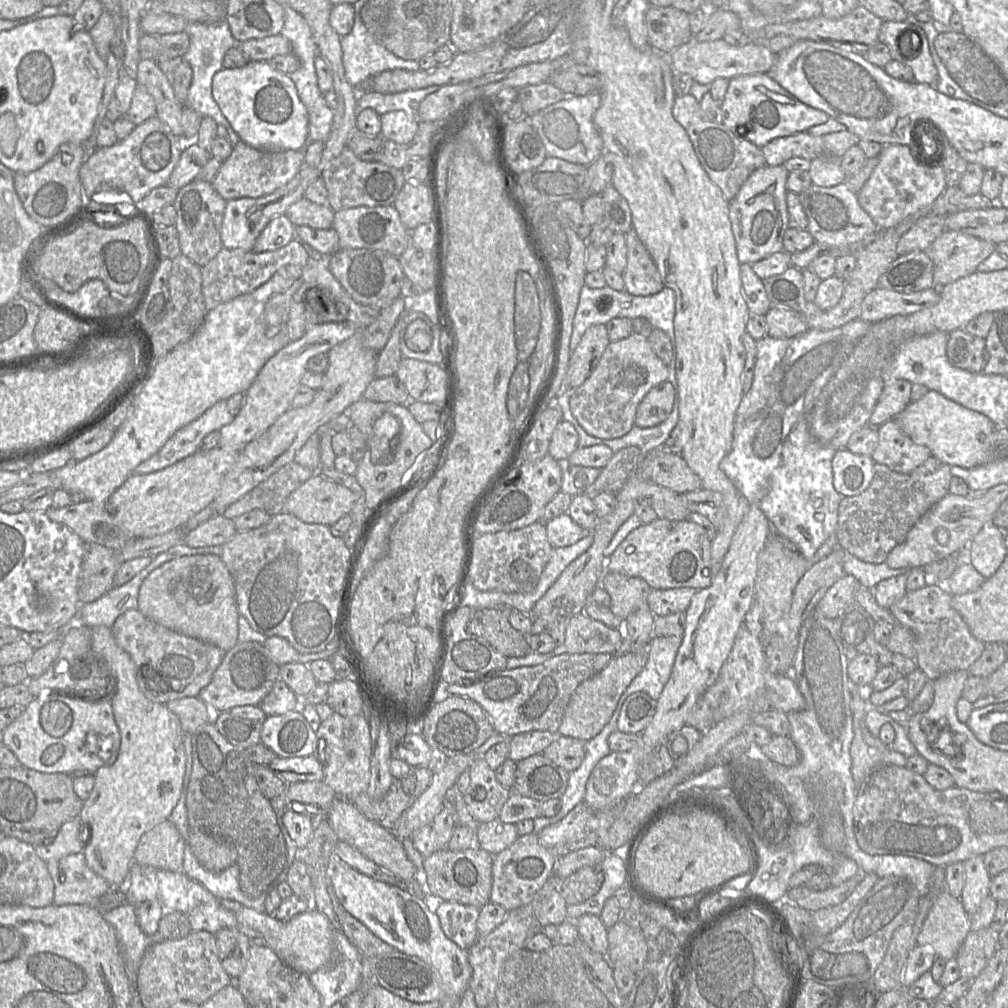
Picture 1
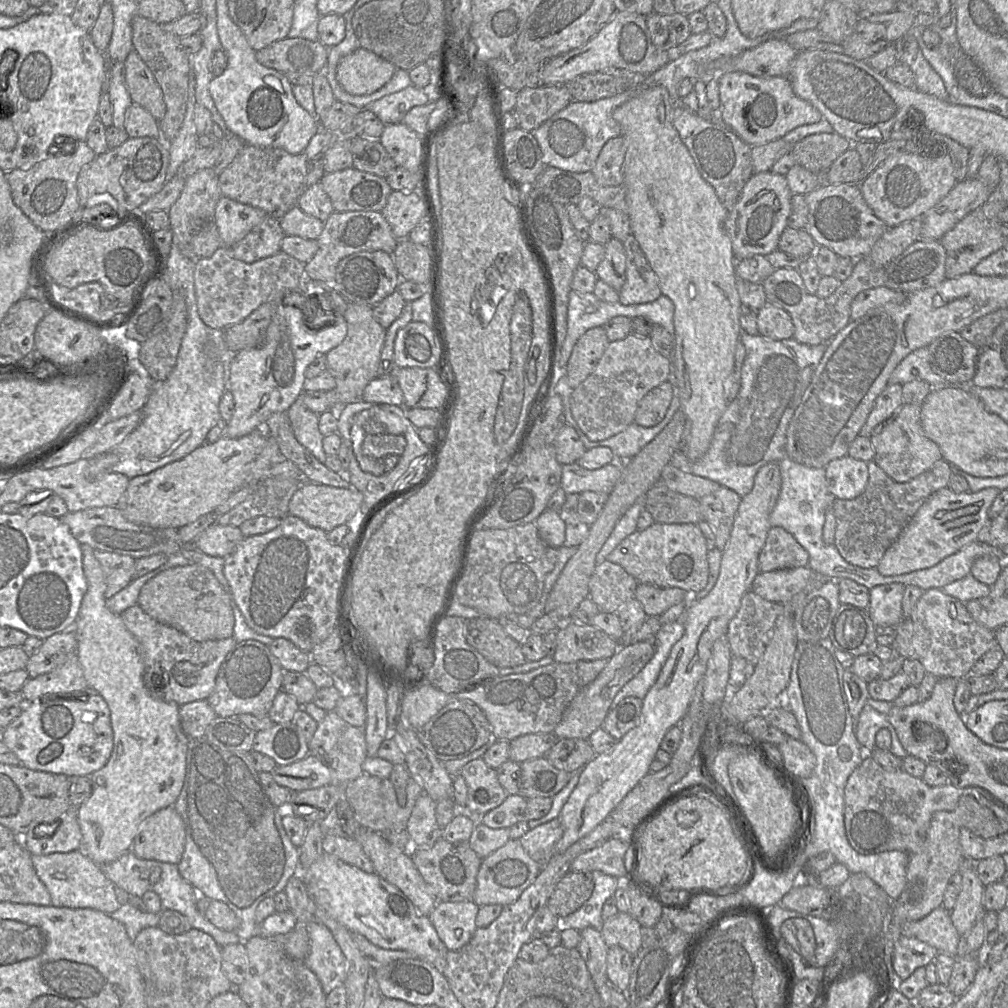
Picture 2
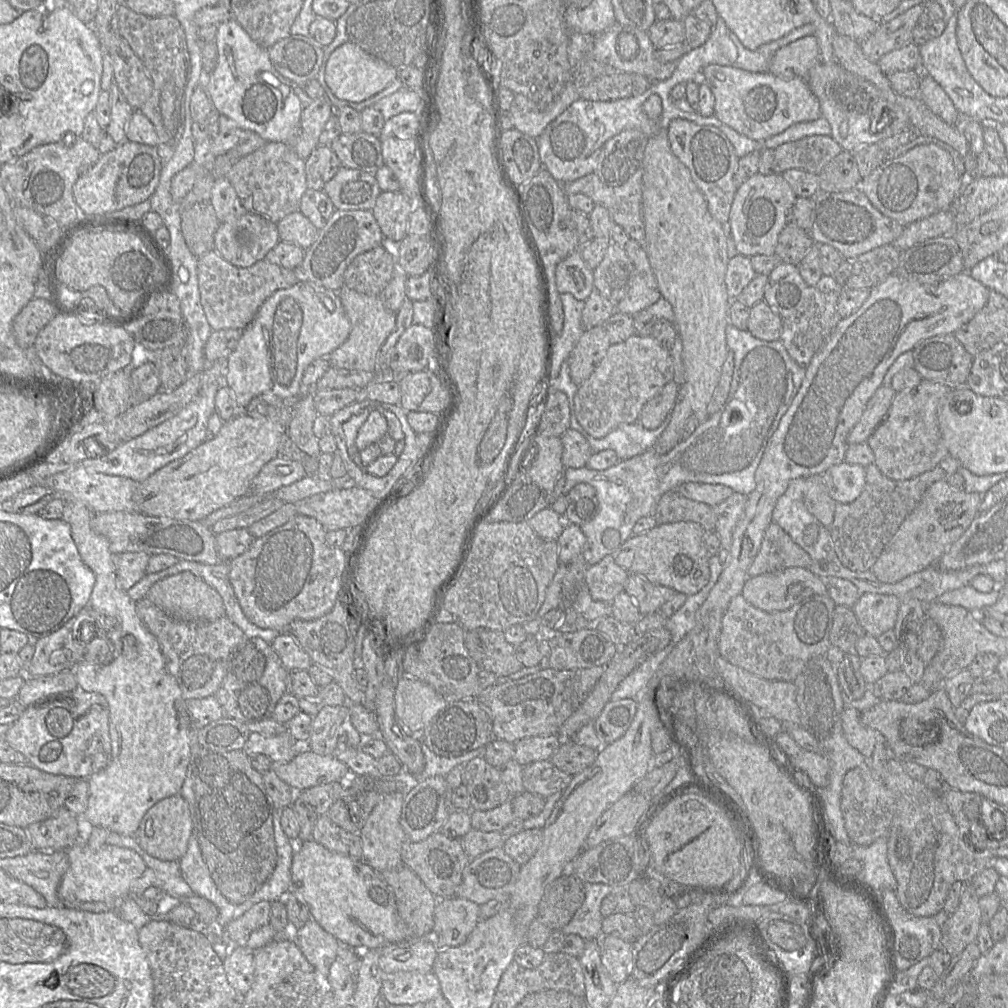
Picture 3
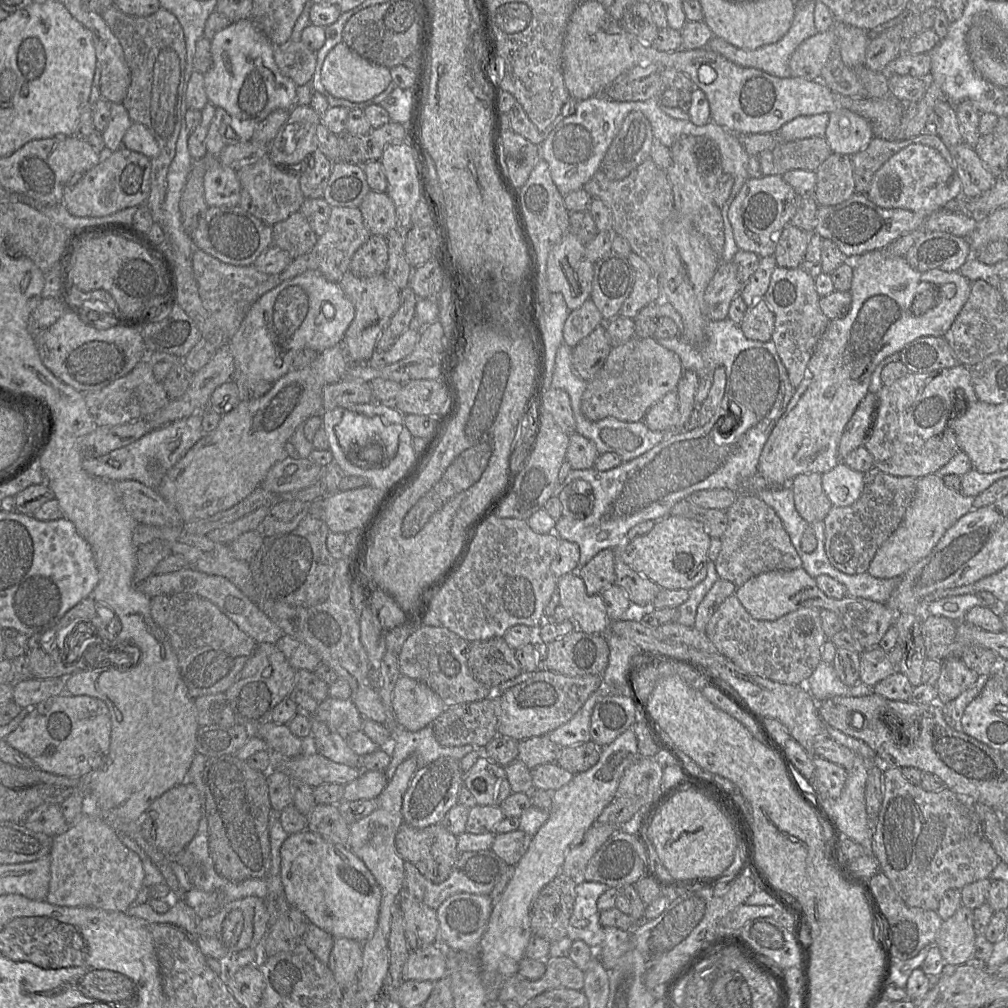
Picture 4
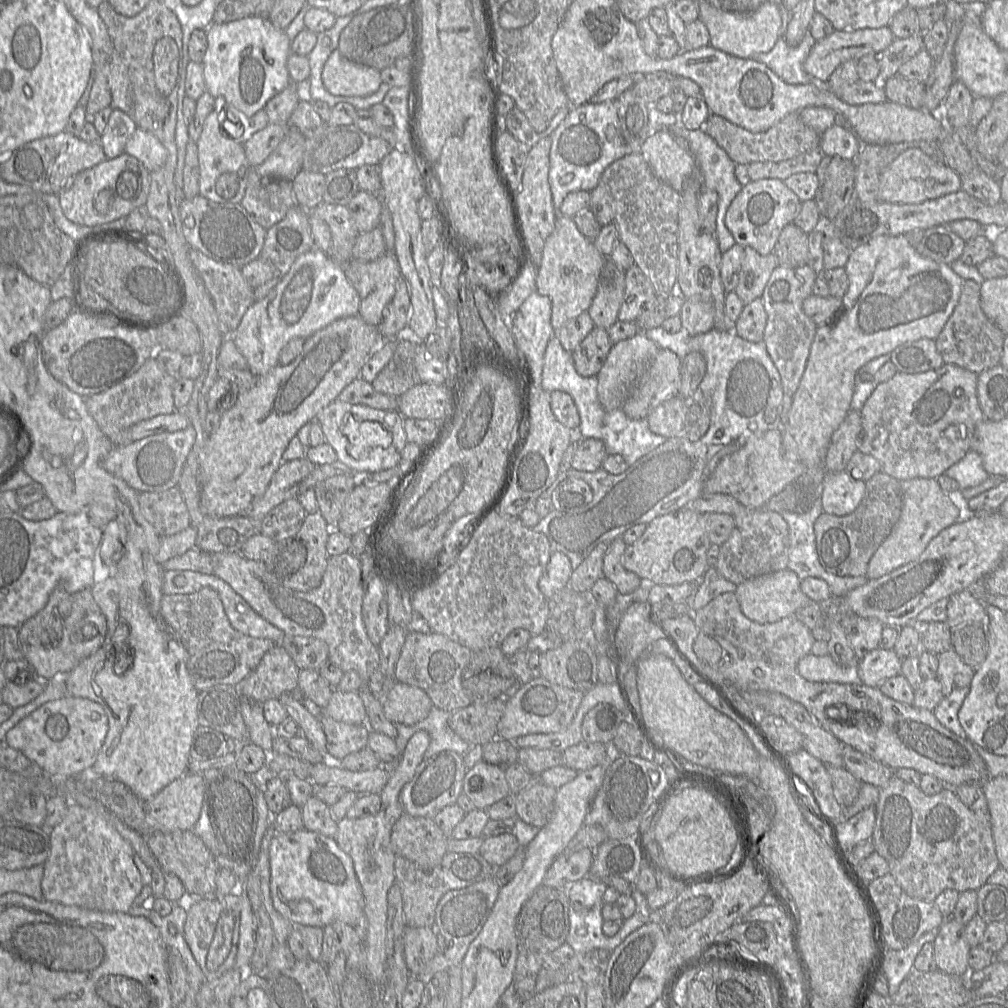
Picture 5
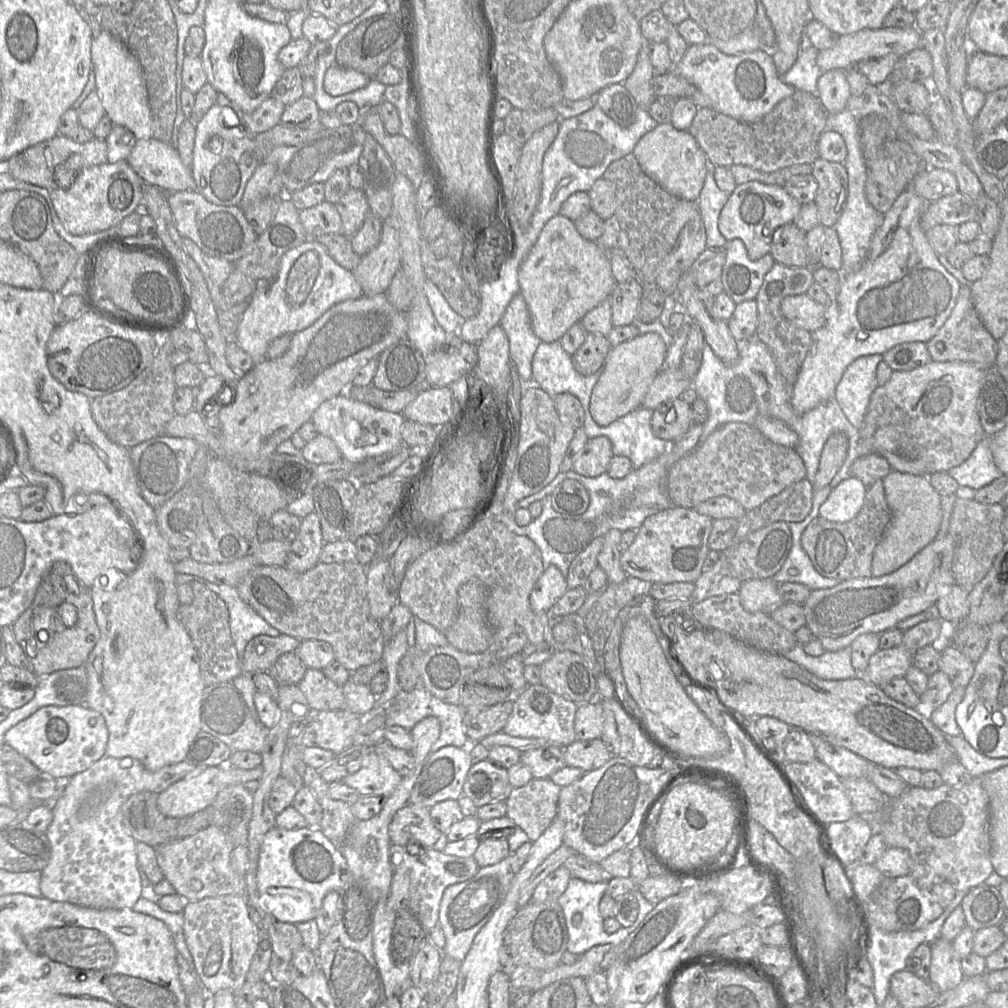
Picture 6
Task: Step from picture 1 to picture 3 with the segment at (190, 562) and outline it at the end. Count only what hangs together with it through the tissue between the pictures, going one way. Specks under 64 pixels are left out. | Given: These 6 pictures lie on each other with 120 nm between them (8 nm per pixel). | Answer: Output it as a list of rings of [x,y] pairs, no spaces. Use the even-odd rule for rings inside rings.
[[[188,571],[159,580],[151,586],[145,598],[167,615],[181,621],[215,621],[225,616],[223,600],[218,592]]]

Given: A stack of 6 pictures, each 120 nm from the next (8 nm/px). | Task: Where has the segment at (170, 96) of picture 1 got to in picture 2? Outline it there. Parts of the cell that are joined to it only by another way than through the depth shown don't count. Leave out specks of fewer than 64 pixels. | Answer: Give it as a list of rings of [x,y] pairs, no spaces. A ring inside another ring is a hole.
[[[135,50],[127,55],[124,66],[125,80],[132,103],[146,109],[155,120],[163,119],[166,105],[162,89]]]

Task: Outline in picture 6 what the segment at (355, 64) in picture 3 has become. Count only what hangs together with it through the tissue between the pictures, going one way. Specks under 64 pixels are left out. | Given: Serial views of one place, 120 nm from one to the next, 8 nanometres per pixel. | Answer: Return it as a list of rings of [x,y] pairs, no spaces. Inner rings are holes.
[[[337,64],[330,66],[324,76],[324,90],[331,96],[340,96],[365,87],[370,77]]]

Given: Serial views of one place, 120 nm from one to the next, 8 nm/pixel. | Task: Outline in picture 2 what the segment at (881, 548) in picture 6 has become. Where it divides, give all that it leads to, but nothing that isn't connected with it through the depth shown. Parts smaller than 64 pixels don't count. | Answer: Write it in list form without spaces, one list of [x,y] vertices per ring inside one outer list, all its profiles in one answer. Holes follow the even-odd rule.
[[[949,486],[933,493],[918,509],[876,567],[883,576],[897,576],[930,568],[963,547],[980,541],[988,522],[988,509],[999,494],[997,488],[956,492]]]

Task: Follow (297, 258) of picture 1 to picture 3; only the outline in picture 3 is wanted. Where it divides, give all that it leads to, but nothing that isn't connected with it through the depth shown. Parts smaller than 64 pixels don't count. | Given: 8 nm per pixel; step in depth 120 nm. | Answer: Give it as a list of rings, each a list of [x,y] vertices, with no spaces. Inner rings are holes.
[[[217,251],[197,257],[197,276],[200,301],[212,331],[244,330],[254,319],[264,301],[279,289],[298,283],[294,270],[262,259],[250,267],[236,267],[224,260]]]

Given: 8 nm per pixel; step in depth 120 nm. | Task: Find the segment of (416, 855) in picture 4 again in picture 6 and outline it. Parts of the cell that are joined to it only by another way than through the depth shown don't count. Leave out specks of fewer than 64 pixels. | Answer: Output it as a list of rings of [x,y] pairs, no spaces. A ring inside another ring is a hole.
[[[411,803],[395,813],[388,830],[391,843],[403,847],[420,844],[423,849],[433,848],[441,836],[431,820],[429,808]]]

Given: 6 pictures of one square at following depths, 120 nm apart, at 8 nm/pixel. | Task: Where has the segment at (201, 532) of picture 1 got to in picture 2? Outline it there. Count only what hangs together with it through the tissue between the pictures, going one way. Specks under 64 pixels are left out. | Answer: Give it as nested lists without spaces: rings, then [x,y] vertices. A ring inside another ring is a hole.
[[[216,523],[199,535],[193,546],[204,554],[225,559],[244,538],[239,527],[222,526]]]

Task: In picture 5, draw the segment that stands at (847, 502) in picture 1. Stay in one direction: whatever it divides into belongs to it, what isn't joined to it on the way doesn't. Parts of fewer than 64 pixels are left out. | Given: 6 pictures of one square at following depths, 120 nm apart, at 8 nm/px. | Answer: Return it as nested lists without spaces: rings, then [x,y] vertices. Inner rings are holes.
[[[879,471],[865,483],[864,497],[852,513],[836,516],[823,512],[814,523],[819,562],[833,575],[866,576],[870,559],[891,534],[901,515],[903,493],[899,480]]]

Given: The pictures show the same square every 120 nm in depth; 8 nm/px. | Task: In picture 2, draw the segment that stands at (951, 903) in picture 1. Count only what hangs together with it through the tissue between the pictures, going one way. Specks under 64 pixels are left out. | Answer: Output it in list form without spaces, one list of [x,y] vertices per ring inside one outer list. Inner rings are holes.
[[[943,906],[920,920],[905,923],[901,935],[915,937],[950,956],[956,956],[961,939],[951,921],[950,911]]]

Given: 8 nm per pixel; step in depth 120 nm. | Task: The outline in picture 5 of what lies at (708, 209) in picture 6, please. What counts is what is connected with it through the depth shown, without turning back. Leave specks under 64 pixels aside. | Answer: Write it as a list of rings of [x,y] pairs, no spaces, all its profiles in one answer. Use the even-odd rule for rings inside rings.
[[[675,124],[669,131],[678,139],[683,141],[688,150],[694,156],[702,177],[702,190],[714,190],[718,194],[717,216],[715,238],[722,253],[729,250],[736,242],[725,226],[725,214],[732,200],[742,189],[742,185],[735,177],[736,164],[729,158],[727,153],[710,137],[703,129],[688,130],[681,124]]]

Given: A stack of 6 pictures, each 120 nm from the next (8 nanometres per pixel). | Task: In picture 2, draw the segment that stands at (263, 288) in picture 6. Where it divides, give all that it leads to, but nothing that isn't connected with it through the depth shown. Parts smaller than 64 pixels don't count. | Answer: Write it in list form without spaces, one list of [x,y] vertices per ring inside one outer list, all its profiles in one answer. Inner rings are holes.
[[[297,290],[285,293],[261,345],[239,351],[229,363],[228,390],[233,395],[235,407],[225,429],[226,437],[246,436],[262,429],[272,414],[287,412],[304,392],[307,367],[316,357],[326,355],[345,339],[344,315],[337,312],[330,294],[320,293],[324,296],[322,299],[316,294],[305,295]]]

